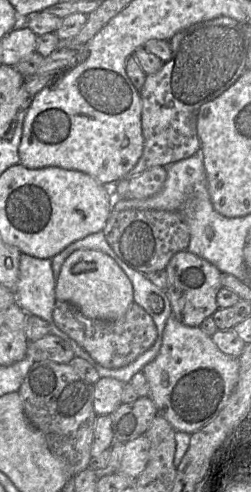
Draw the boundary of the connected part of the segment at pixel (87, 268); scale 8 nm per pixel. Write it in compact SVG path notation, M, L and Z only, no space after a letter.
M89 249L77 250L65 260L56 281L55 296L57 301L73 304L93 320L116 321L134 303L133 286L125 272L108 255Z

